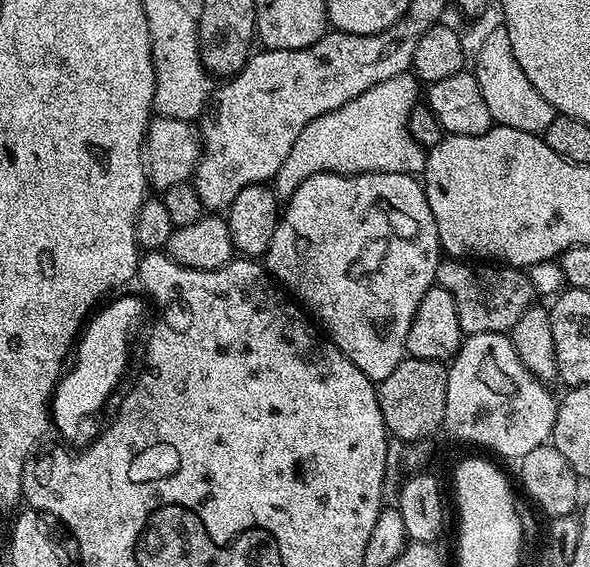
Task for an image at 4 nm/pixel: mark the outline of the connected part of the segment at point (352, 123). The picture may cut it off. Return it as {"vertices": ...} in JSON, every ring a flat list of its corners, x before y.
{"vertices":[[403,72,397,78,385,78,385,82,377,82,377,86,373,86,369,90,365,90,365,94,361,94,357,98,353,98,349,102,345,102,345,106,341,106,337,110,333,110,329,114,321,114,313,122,309,122,305,126,305,130,301,130,301,134,297,138,297,142,293,142,293,150,289,150,289,158,285,158,285,162,281,162,281,170,277,170,273,187,276,196,286,198,293,194,293,190,297,190,297,186,301,186,301,182,305,178,309,178,313,174,321,174,322,172,344,172,346,176,355,176,359,172,406,172,408,174,419,174,426,169,427,152,418,144,409,134,409,114,411,109,415,107,421,96,420,81,416,79,411,72]]}

